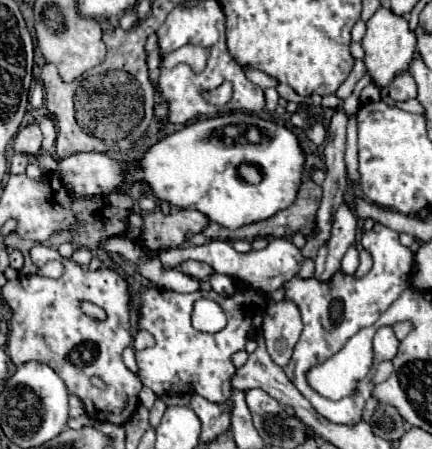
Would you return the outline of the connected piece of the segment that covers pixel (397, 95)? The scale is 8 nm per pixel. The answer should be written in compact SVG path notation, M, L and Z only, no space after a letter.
M402 71L394 77L394 81L390 83L390 97L394 101L406 101L416 97L416 83L408 71Z

